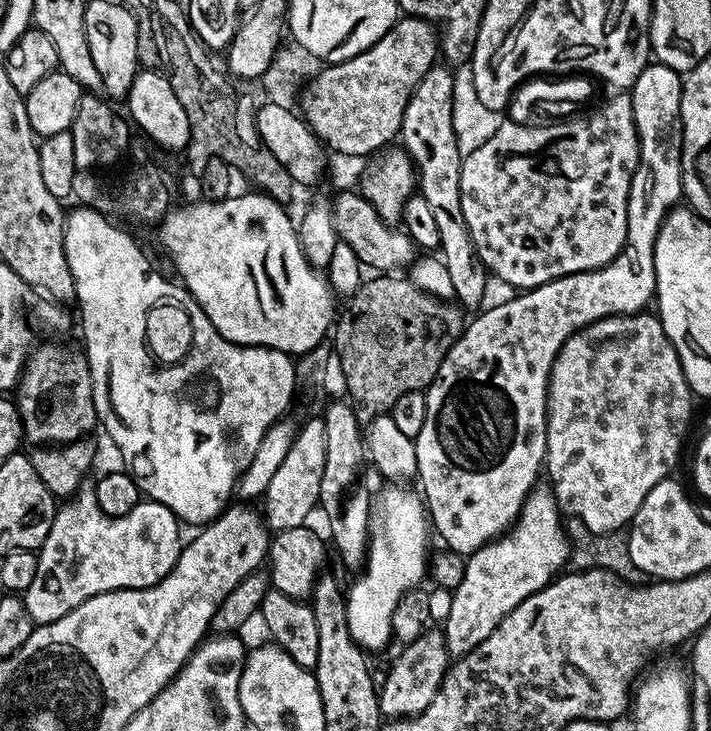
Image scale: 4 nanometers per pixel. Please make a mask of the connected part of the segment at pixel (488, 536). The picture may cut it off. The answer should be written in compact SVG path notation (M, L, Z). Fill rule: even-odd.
M650 62L638 74L638 78L633 82L630 95L632 97L632 109L634 110L634 126L638 134L640 143L640 161L634 170L634 178L630 182L630 198L628 199L628 221L626 222L626 242L624 249L606 266L595 268L589 272L579 272L570 274L566 278L558 278L554 282L546 282L537 288L529 288L521 291L513 300L504 300L501 304L496 304L493 308L485 307L472 321L467 321L466 327L461 331L458 339L452 343L446 358L442 358L442 366L438 366L438 374L432 379L424 392L426 398L426 422L422 426L422 434L416 436L416 453L418 454L418 466L416 476L420 485L419 491L426 505L427 515L430 517L431 527L438 535L444 539L443 547L450 552L456 552L465 558L486 546L497 536L504 535L512 527L516 516L522 510L524 499L536 487L542 476L544 468L544 455L546 454L546 426L548 425L548 379L550 370L554 366L554 358L558 350L578 330L582 330L588 324L598 322L607 316L632 316L636 312L645 311L653 303L656 295L656 275L654 274L654 246L658 238L658 230L662 222L669 214L669 211L681 203L684 195L682 186L682 174L680 173L680 163L682 162L682 114L680 113L680 103L682 102L682 76L681 73L671 69L670 66L657 62Z

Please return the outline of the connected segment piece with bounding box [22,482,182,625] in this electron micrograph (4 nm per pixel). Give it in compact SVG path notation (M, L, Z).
M88 482L81 484L71 498L65 499L56 509L56 517L50 526L50 534L46 542L42 542L42 546L36 552L38 570L34 570L34 582L30 582L28 589L22 593L26 614L30 614L33 625L58 622L58 618L70 614L70 610L82 606L82 602L98 594L123 588L154 586L159 580L166 578L166 574L174 570L180 557L182 524L173 512L152 511L156 512L141 511L140 520L102 514L94 498L94 487Z

